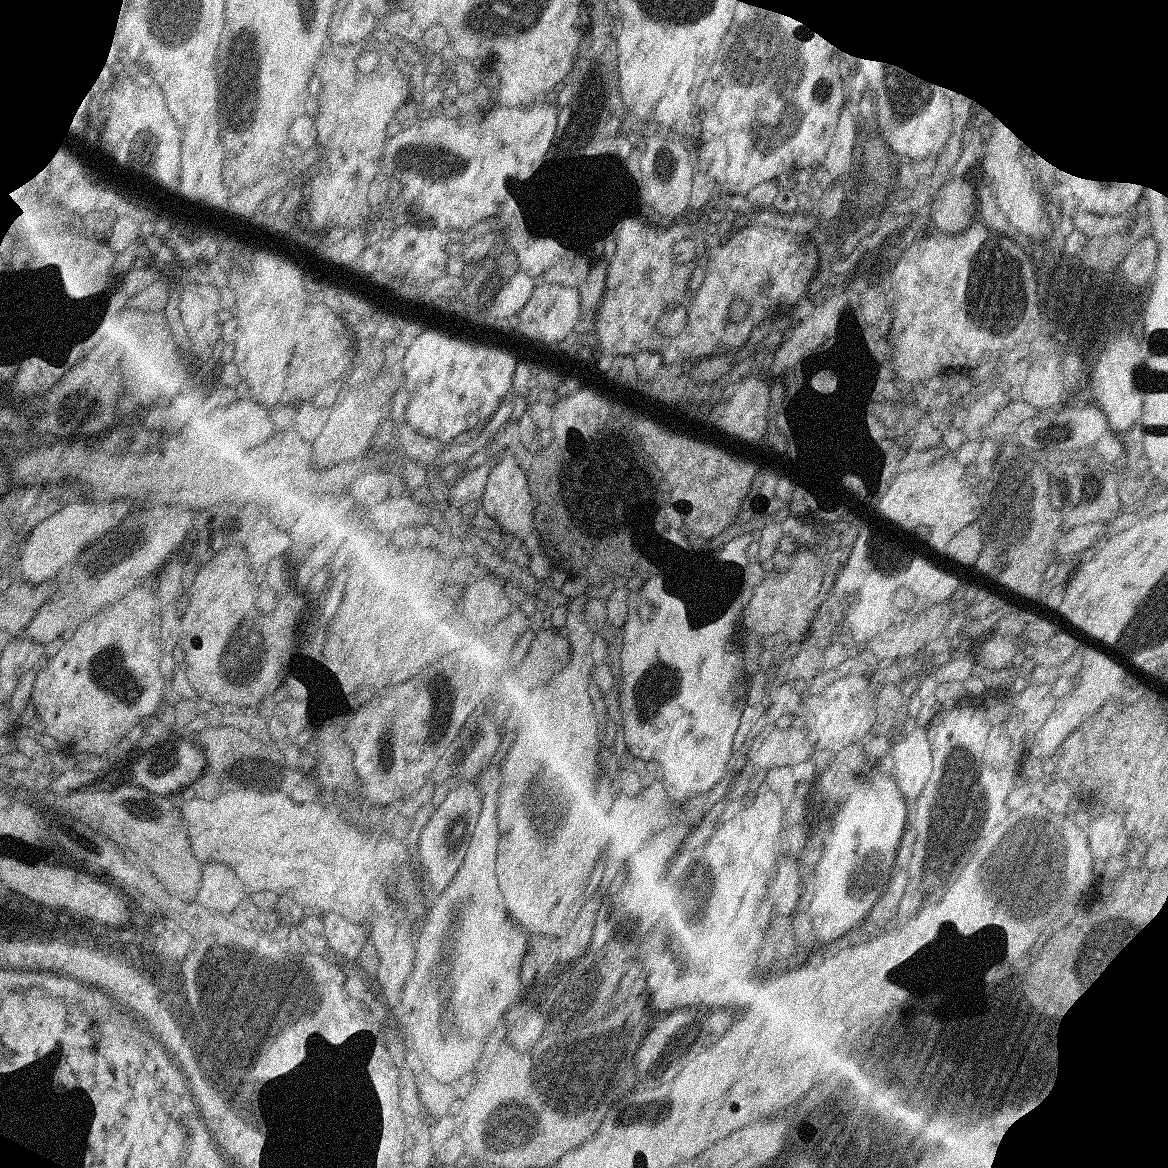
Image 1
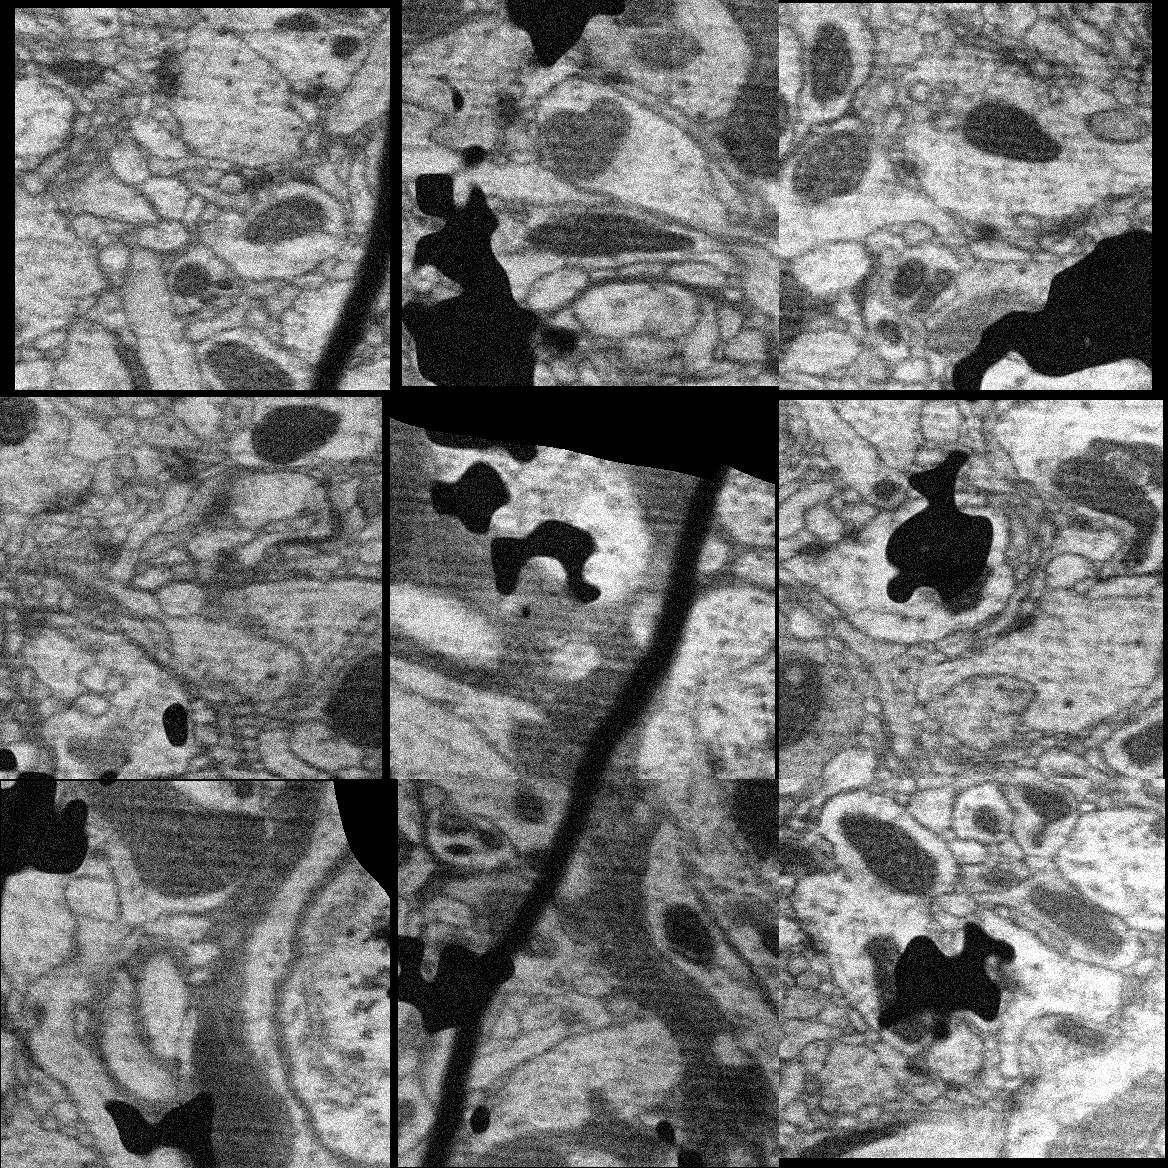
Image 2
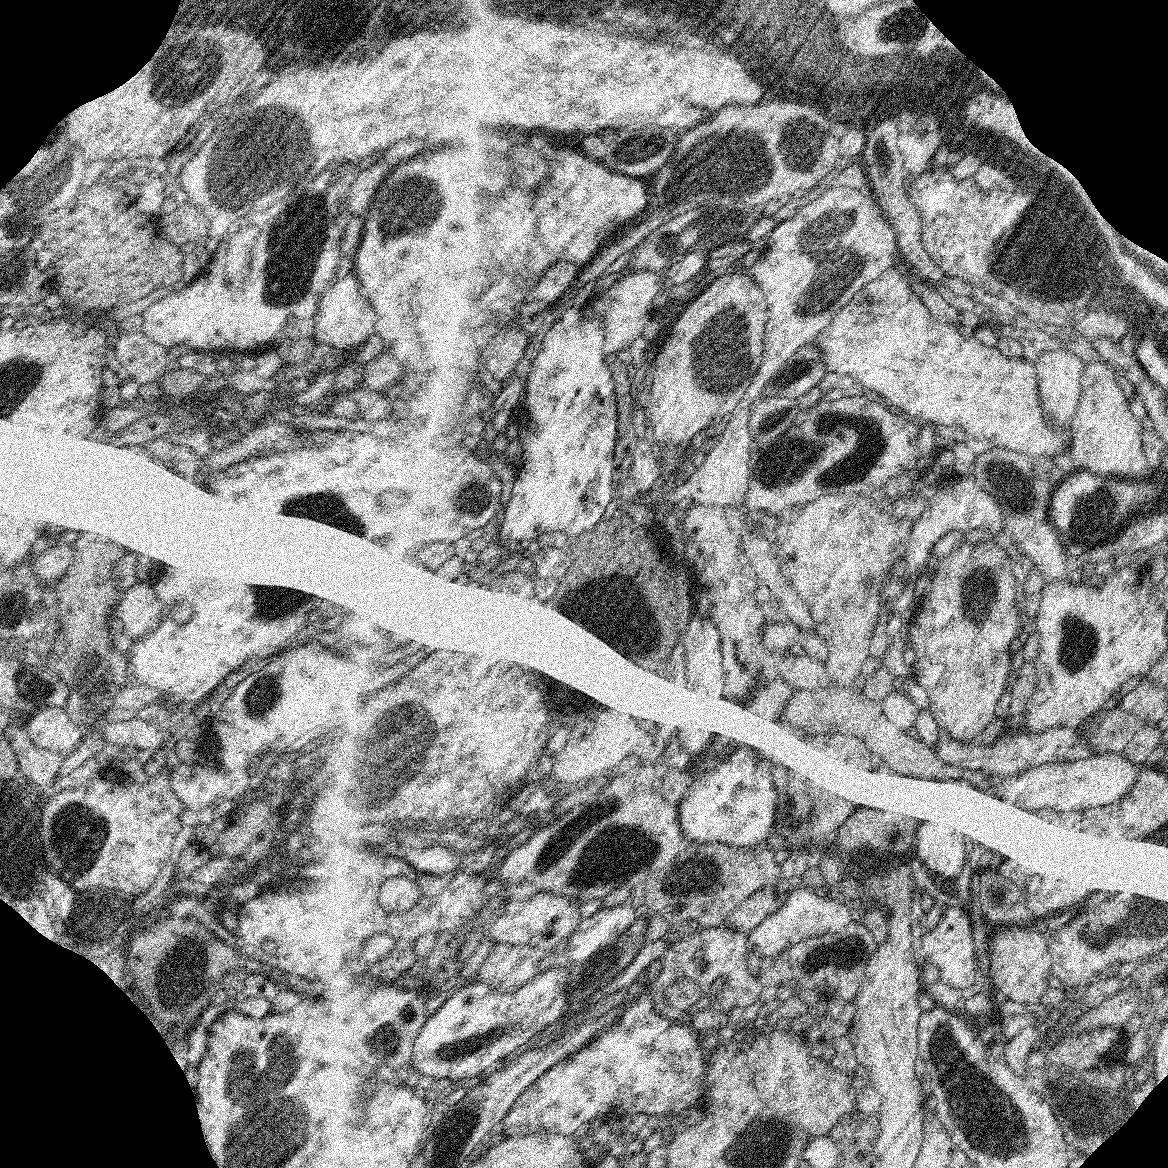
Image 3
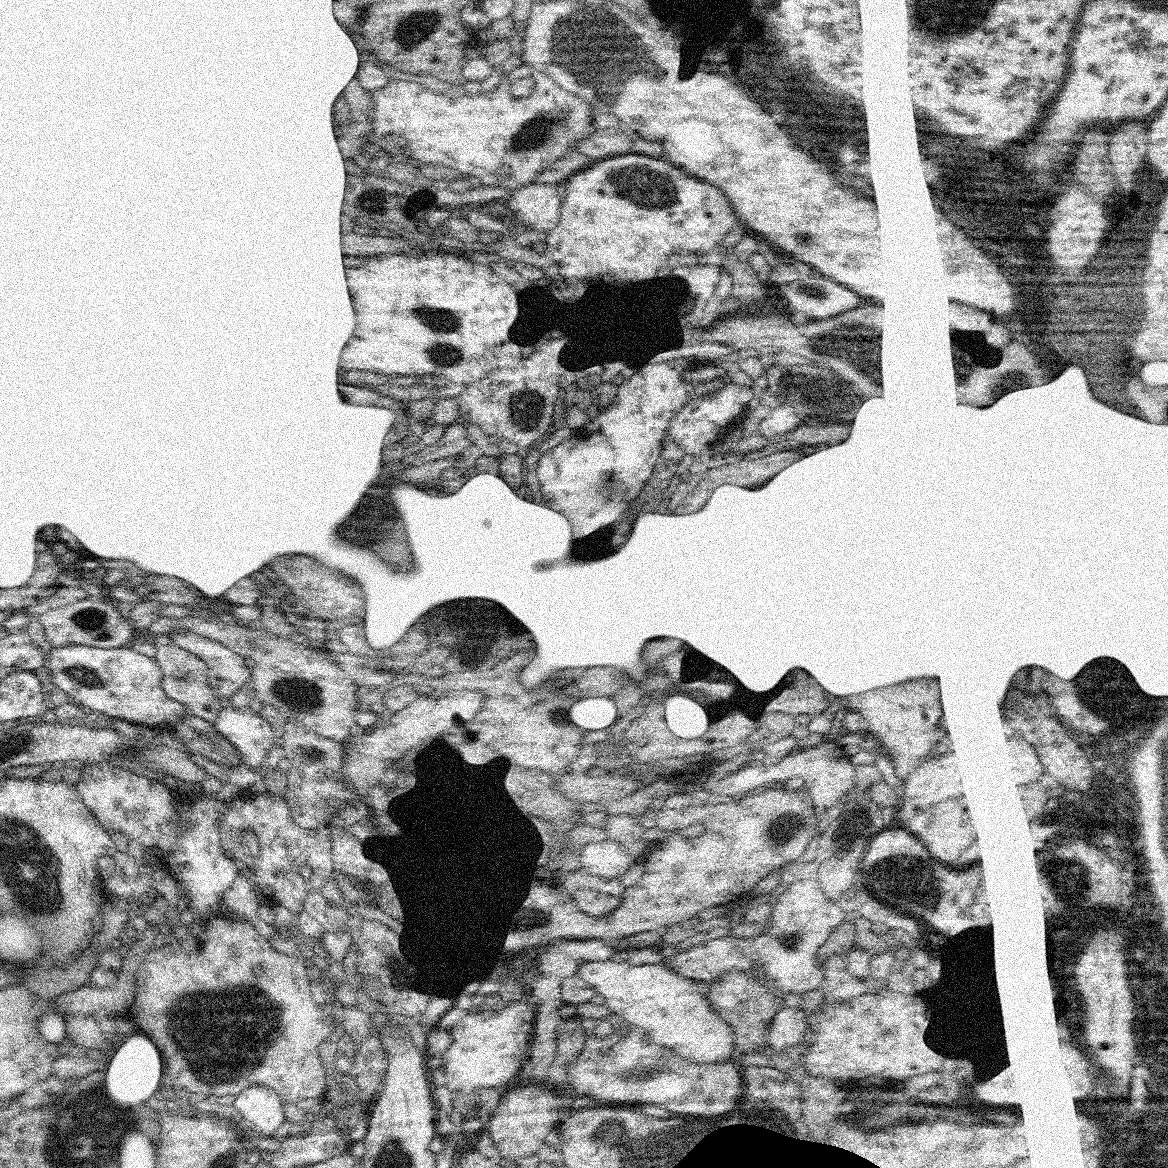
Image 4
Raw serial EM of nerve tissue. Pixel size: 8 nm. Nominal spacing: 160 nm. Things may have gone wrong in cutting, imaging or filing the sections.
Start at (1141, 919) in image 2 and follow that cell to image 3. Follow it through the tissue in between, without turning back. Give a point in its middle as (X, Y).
(734, 799)

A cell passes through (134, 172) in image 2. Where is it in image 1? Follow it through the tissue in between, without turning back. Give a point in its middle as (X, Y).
(369, 489)

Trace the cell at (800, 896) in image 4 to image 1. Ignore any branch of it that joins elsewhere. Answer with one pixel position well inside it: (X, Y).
(100, 684)

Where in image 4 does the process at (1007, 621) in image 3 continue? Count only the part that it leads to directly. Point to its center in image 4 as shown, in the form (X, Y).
(749, 839)

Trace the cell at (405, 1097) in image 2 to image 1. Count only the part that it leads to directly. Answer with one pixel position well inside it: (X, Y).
(444, 840)

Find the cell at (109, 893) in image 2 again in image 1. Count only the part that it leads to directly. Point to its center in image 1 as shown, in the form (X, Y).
(221, 890)

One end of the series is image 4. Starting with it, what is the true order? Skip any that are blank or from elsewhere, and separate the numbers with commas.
4, 3, 1, 2

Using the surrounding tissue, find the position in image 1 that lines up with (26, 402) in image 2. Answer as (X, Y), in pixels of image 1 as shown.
(1009, 327)

